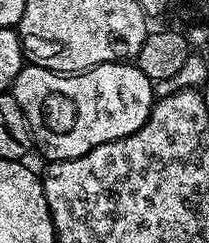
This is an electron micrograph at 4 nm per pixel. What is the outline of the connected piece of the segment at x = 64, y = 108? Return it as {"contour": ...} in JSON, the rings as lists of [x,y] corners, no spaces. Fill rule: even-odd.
{"contour":[[[129,61],[105,62],[99,66],[93,66],[91,70],[84,70],[76,74],[57,74],[54,70],[40,68],[29,64],[23,65],[20,75],[20,87],[22,96],[20,103],[26,118],[30,123],[30,132],[33,141],[42,145],[42,154],[46,160],[63,162],[69,158],[79,158],[92,148],[100,144],[108,144],[112,140],[126,138],[129,134],[135,134],[148,119],[154,107],[156,97],[154,83],[136,64]]]}

